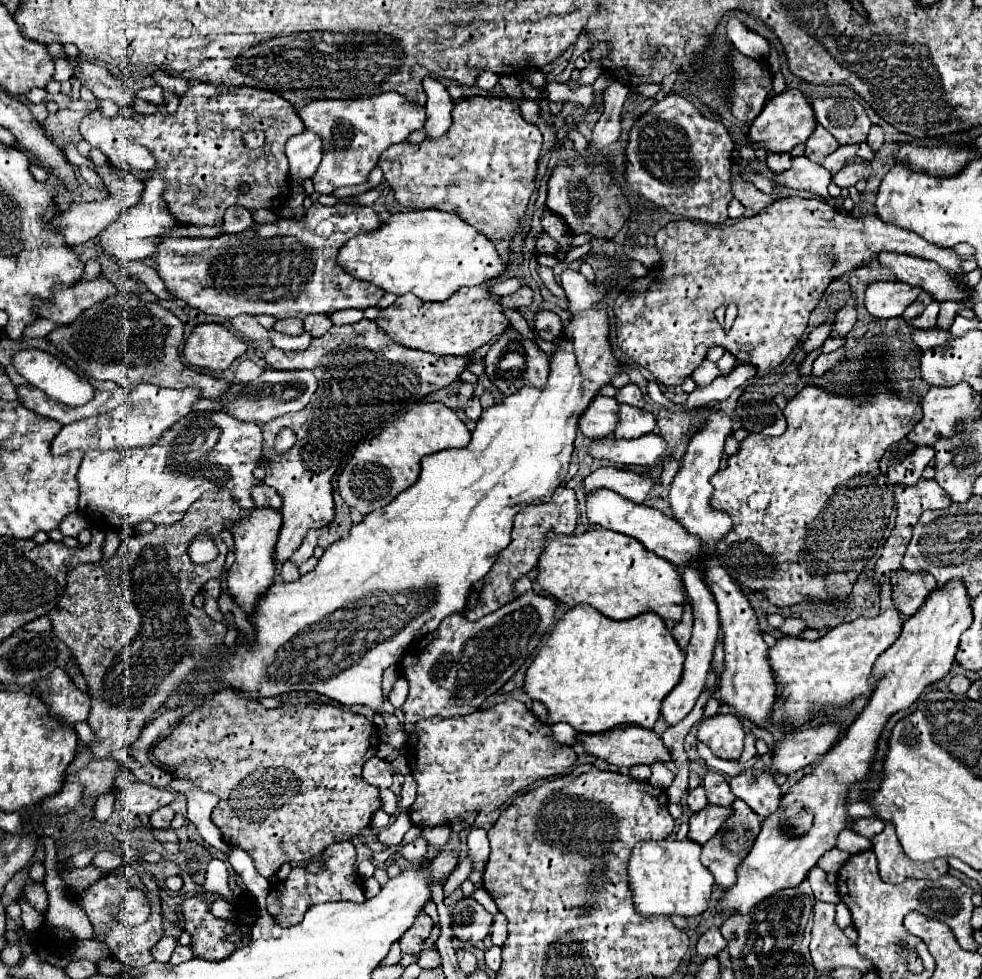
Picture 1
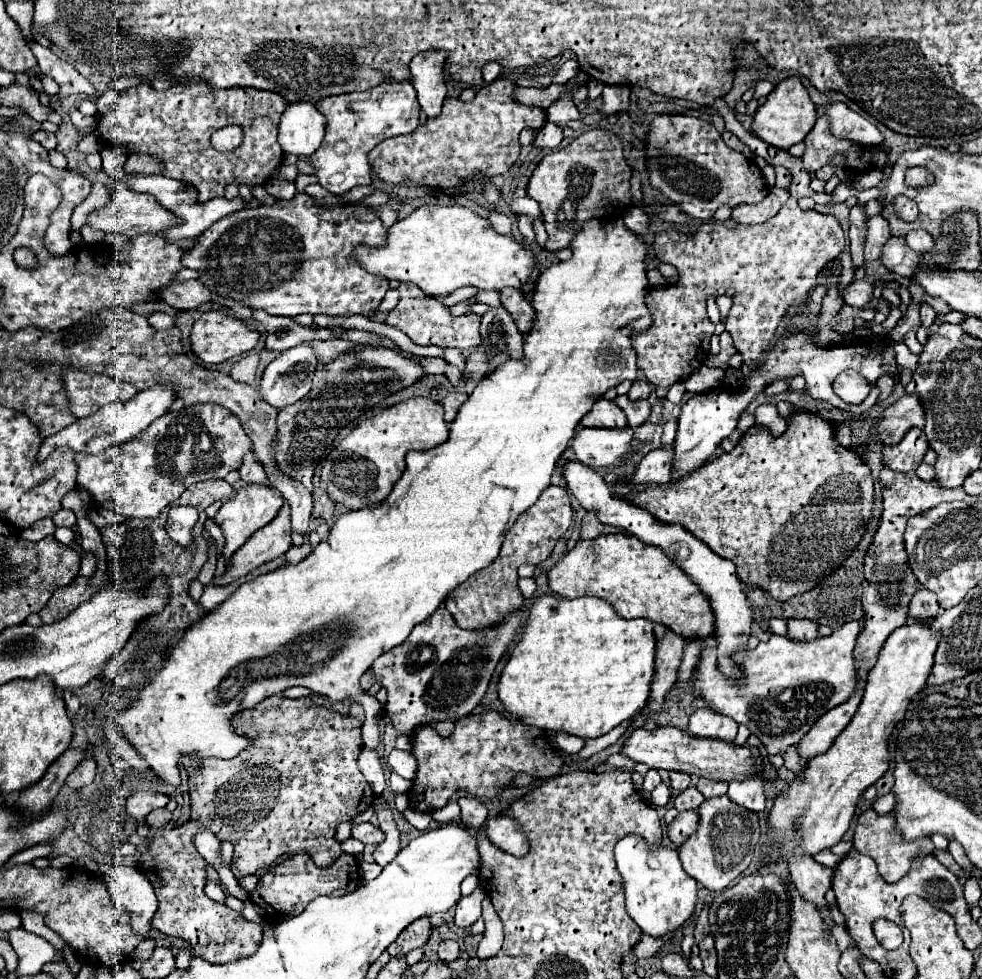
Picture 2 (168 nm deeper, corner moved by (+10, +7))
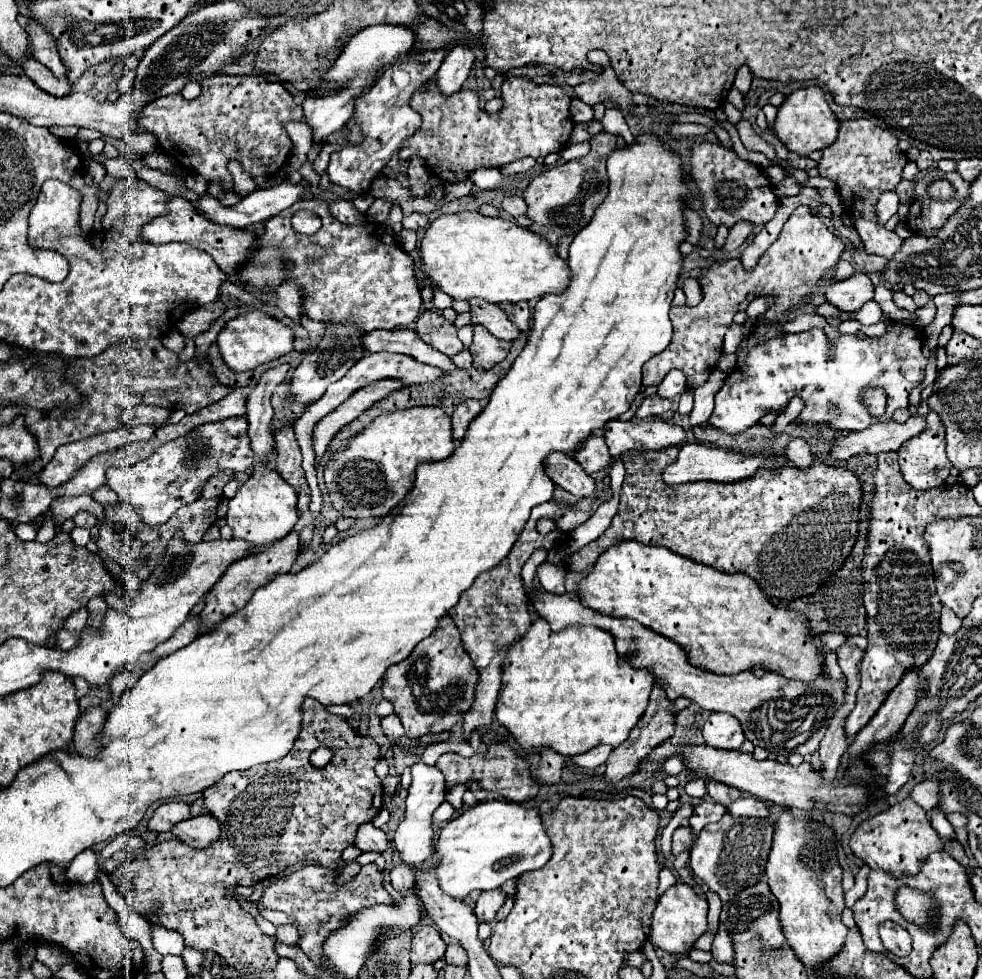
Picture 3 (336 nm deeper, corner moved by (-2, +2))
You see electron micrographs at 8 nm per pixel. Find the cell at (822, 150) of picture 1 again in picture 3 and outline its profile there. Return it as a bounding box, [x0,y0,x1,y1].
[818,120,908,258]

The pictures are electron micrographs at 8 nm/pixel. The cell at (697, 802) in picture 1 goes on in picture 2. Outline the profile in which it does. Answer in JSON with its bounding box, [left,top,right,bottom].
[674,787,704,811]

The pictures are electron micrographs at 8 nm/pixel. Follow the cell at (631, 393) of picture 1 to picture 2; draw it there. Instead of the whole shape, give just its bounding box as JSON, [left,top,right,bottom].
[626,381,650,401]

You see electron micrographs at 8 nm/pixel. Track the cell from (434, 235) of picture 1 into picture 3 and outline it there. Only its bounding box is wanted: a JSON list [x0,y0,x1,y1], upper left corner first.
[420,212,570,302]

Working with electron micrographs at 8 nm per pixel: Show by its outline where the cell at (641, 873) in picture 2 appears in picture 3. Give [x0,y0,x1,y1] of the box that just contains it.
[648,884,708,954]

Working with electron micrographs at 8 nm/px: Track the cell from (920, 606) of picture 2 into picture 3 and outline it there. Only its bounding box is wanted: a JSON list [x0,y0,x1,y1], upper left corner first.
[940,608,962,634]

